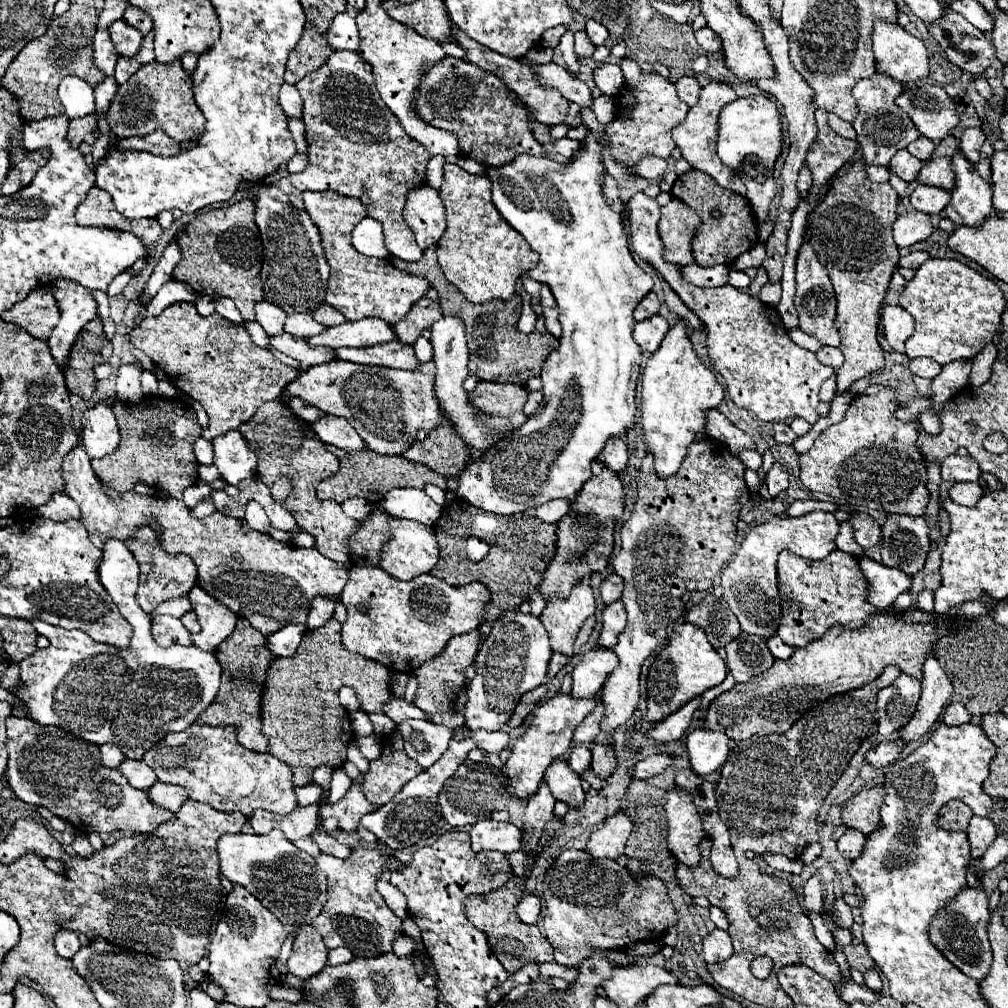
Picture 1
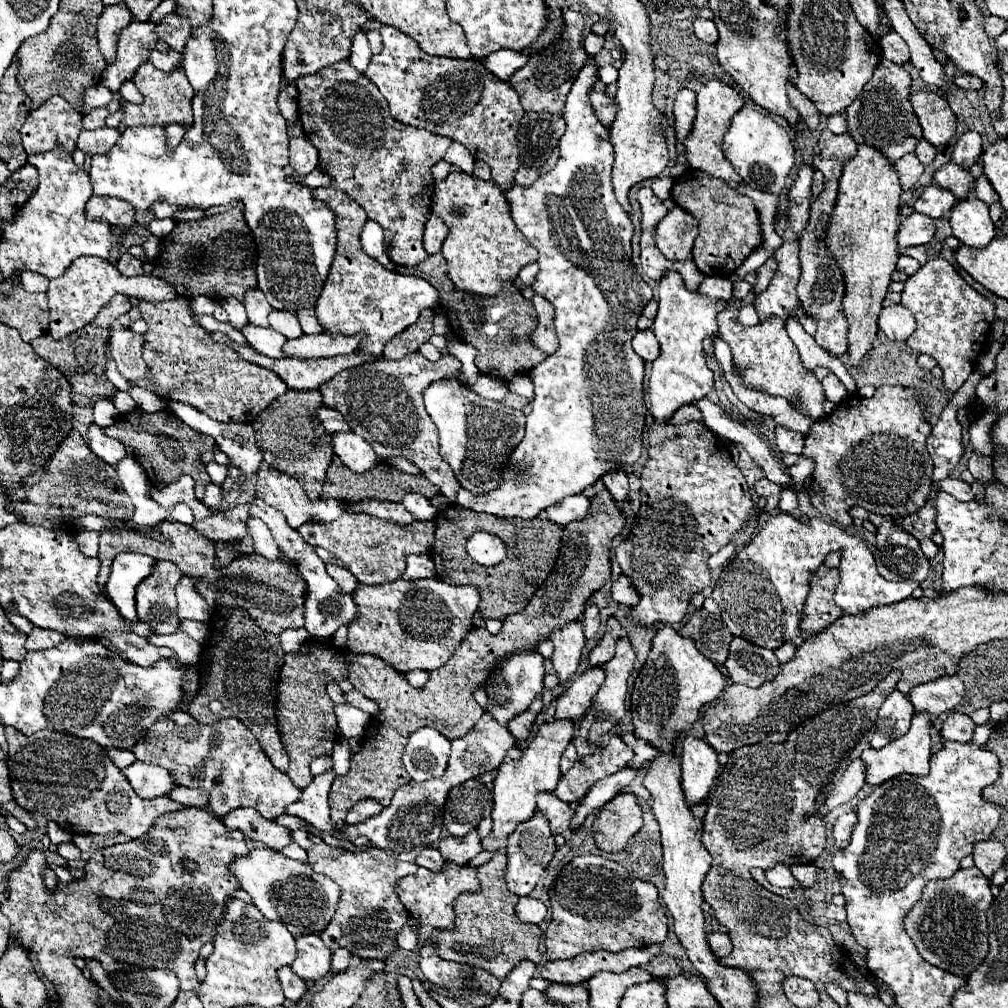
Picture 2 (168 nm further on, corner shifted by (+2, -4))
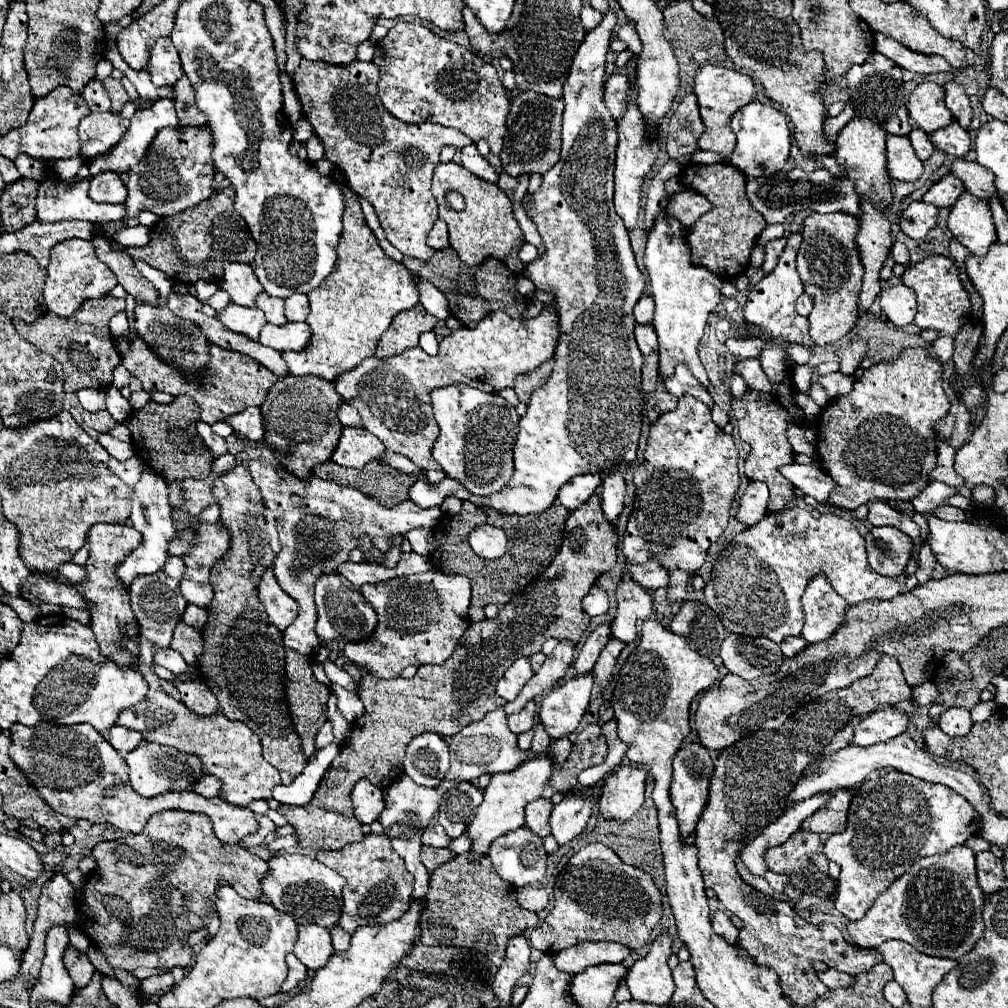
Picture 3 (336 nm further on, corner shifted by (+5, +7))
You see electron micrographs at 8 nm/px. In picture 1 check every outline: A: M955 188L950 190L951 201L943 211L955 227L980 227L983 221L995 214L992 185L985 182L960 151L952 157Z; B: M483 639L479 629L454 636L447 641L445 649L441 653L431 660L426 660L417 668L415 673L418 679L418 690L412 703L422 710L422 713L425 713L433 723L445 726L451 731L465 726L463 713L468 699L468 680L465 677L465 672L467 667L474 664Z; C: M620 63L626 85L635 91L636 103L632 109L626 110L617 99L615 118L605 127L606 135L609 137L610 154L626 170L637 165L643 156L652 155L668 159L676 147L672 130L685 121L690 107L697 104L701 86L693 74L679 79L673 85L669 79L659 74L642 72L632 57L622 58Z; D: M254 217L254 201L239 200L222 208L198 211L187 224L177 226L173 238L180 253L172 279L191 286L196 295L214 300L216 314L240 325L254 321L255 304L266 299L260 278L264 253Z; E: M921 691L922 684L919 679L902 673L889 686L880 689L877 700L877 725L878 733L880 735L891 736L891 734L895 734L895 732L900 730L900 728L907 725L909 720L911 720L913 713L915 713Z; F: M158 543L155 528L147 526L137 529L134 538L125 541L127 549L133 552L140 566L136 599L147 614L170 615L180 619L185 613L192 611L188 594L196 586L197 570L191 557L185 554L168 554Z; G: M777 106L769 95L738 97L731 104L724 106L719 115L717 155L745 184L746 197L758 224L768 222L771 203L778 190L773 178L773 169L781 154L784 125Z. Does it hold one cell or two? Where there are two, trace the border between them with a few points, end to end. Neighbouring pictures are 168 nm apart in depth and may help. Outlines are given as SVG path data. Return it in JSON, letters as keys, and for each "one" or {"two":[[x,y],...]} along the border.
{"A":"one","B":"one","C":{"two":[[674,84],[678,97],[690,106]]},"D":{"two":[[214,300],[218,297],[228,297],[244,320]]},"E":"one","F":{"two":[[187,595],[178,595],[163,601],[153,611],[154,614]]},"G":"one"}

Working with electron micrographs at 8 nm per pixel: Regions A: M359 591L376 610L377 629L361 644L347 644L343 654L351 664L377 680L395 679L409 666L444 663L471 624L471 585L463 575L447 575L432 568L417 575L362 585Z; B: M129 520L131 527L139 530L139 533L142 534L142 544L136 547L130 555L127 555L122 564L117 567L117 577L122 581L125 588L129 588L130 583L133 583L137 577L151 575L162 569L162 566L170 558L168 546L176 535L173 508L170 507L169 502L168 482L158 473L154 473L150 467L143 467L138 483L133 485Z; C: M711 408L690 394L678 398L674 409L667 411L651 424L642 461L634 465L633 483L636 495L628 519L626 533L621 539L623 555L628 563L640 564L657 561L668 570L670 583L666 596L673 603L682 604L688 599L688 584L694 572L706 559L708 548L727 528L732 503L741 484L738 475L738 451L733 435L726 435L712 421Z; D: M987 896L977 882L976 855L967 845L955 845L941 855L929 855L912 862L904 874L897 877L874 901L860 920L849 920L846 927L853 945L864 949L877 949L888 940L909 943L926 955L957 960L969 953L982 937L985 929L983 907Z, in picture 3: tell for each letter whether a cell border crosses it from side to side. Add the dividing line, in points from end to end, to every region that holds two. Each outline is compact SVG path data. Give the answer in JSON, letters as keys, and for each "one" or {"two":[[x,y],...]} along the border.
{"A":"one","B":"one","C":"one","D":"one"}

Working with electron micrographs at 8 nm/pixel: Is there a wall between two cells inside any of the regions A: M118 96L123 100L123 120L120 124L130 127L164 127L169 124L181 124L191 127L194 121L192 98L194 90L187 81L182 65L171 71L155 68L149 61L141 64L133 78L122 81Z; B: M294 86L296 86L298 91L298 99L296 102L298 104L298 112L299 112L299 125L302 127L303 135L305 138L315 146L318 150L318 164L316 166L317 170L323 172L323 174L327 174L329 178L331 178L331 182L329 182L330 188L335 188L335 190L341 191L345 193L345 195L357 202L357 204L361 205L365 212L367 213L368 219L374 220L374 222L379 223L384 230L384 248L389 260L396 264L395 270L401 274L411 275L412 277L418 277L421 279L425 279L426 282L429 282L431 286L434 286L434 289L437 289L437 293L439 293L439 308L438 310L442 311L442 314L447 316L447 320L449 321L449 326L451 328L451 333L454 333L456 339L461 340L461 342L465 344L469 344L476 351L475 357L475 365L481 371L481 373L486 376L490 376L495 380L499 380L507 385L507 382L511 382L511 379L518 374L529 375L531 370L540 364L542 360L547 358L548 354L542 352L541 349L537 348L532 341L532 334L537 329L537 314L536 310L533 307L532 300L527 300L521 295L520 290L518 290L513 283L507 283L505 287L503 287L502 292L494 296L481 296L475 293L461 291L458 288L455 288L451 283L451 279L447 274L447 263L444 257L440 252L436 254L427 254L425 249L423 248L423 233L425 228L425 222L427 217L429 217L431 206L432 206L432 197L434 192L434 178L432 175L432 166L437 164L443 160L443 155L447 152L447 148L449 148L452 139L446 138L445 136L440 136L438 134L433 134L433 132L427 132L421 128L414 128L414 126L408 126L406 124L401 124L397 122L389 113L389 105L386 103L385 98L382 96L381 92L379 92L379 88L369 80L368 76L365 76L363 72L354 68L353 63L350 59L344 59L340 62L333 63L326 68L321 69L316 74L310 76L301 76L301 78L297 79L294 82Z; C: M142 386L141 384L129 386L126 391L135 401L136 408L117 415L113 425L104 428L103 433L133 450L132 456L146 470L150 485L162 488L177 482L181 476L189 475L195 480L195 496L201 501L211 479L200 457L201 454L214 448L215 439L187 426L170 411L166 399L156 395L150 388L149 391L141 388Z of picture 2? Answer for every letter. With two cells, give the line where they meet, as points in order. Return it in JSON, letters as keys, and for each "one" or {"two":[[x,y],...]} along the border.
{"A":{"two":[[132,79],[131,81],[142,96],[142,99],[139,102],[123,100]]},"B":{"two":[[429,256],[414,265],[396,265]]},"C":{"two":[[136,407],[149,412],[166,407]]}}

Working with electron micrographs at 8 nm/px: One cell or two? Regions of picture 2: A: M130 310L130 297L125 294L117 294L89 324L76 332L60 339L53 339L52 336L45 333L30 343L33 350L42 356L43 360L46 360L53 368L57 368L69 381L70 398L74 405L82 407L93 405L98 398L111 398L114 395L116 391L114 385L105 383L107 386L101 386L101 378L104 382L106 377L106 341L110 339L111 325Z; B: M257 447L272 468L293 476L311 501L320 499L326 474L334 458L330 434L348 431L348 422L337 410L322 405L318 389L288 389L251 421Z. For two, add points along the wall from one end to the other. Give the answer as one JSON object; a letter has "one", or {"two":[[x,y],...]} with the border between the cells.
{"A":"one","B":{"two":[[321,404],[315,411],[315,415],[329,434]]}}

